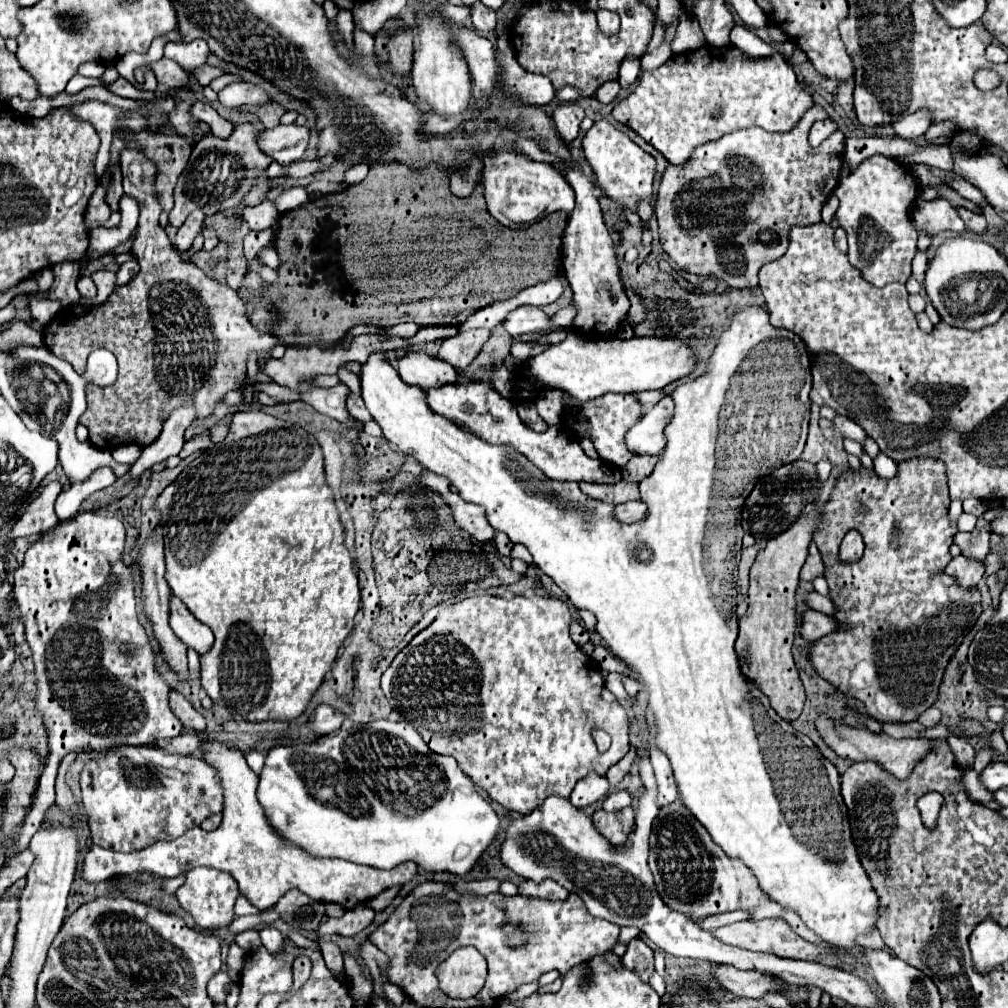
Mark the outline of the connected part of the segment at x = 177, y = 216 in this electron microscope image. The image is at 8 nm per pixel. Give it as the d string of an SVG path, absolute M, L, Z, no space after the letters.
M251 123L235 127L233 135L227 141L213 135L205 137L193 147L187 169L179 175L179 181L175 185L175 207L169 213L169 223L173 227L181 227L187 215L195 209L203 211L209 217L221 209L237 207L253 187L257 171L263 171L269 165L271 157L267 157L257 147L257 129Z

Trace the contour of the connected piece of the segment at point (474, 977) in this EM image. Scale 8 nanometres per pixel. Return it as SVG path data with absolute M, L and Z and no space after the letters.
M461 947L453 951L437 969L439 987L453 999L475 997L487 979L487 961L483 955L471 947Z

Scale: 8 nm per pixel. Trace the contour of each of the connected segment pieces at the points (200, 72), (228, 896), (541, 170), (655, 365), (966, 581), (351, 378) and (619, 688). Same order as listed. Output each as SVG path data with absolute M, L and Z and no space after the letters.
M201 65L201 67L197 67L197 69L191 69L191 75L195 75L195 79L205 87L205 85L209 85L215 77L223 75L223 71L221 71L221 69L217 69L217 67Z
M195 867L189 871L189 879L185 879L185 883L175 891L175 899L179 901L179 905L193 915L195 923L203 929L215 929L215 927L225 927L231 923L231 919L235 917L233 913L233 905L239 897L239 889L235 885L235 881L217 869L209 869L209 867Z
M489 151L483 153L483 171L479 177L483 195L491 215L501 213L513 223L533 223L539 219L539 207L545 205L543 215L575 207L575 193L567 183L565 175L551 163L537 163L521 151Z
M569 333L565 341L551 345L523 367L523 375L539 387L553 387L571 393L577 401L589 401L605 393L641 393L663 389L665 385L693 373L697 353L681 339L673 337L639 337L631 339L585 339Z
M959 555L945 567L945 573L955 577L963 587L975 587L985 575L985 563Z
M341 365L339 371L337 371L337 375L339 375L339 379L341 379L355 395L361 395L361 383L359 383L359 377L357 377L355 373L351 373L349 369L345 369L345 367Z
M609 673L605 677L605 687L617 697L617 699L625 699L625 701L635 701L635 697L631 697L627 691L625 691L625 685L623 685L623 679L619 673Z

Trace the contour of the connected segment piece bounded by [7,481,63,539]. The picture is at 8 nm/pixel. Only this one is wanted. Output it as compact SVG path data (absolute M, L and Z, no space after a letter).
M57 481L49 483L43 489L43 493L27 507L27 511L21 515L21 519L13 525L13 529L7 533L7 539L51 531L59 523L53 505L55 505L55 499L61 493L61 489L63 487Z

